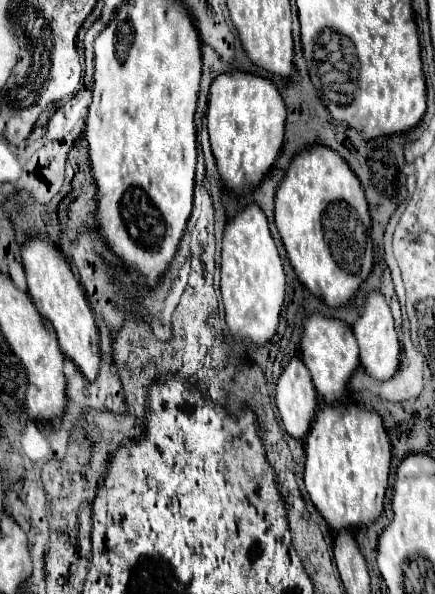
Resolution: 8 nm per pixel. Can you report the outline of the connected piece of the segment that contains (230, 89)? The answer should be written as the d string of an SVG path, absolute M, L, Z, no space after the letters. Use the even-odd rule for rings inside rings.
M242 71L214 79L208 97L206 127L220 179L234 197L254 191L274 165L284 139L284 119L286 107L272 81Z

